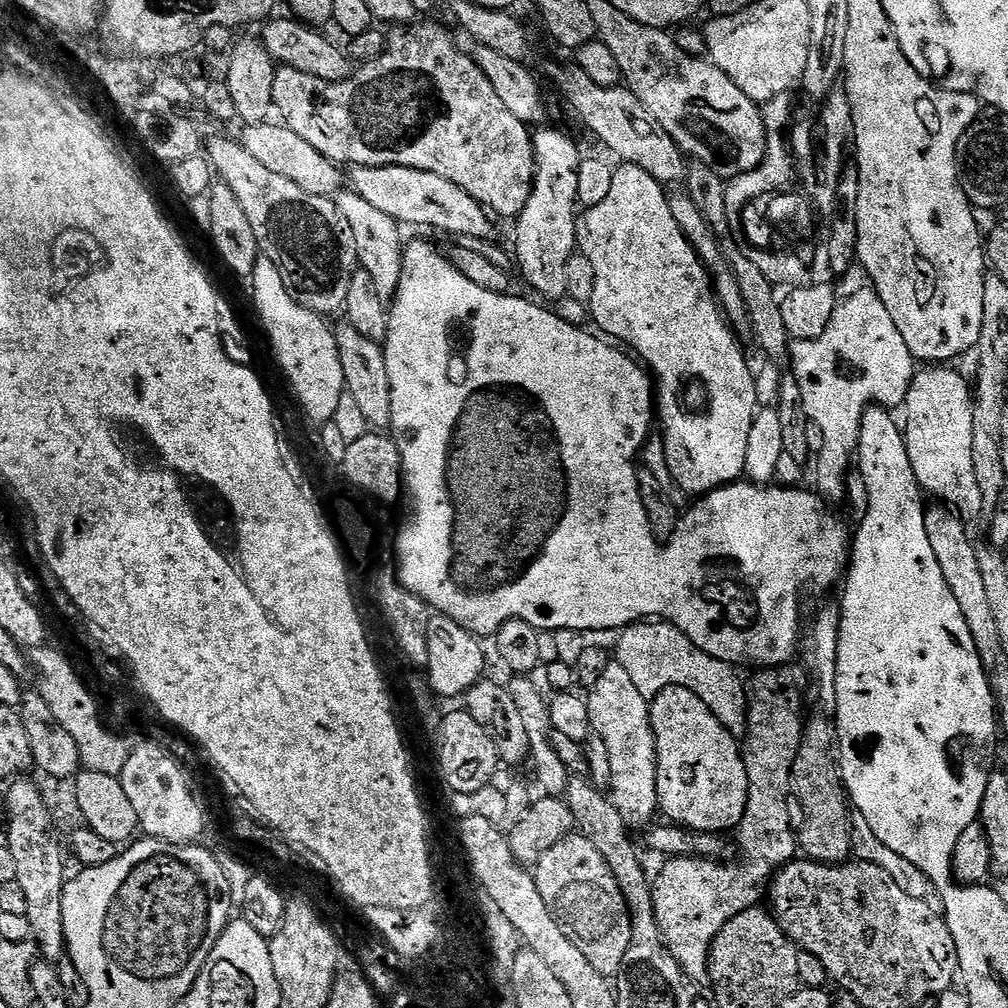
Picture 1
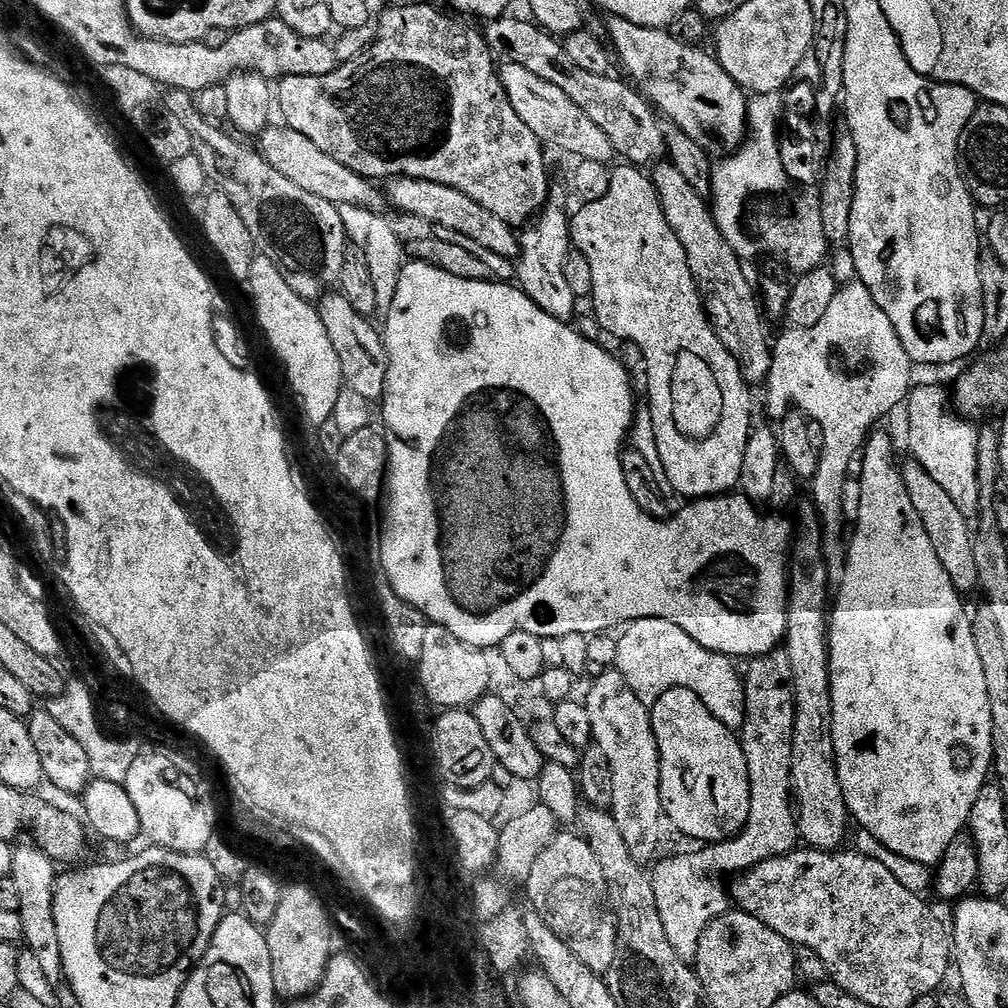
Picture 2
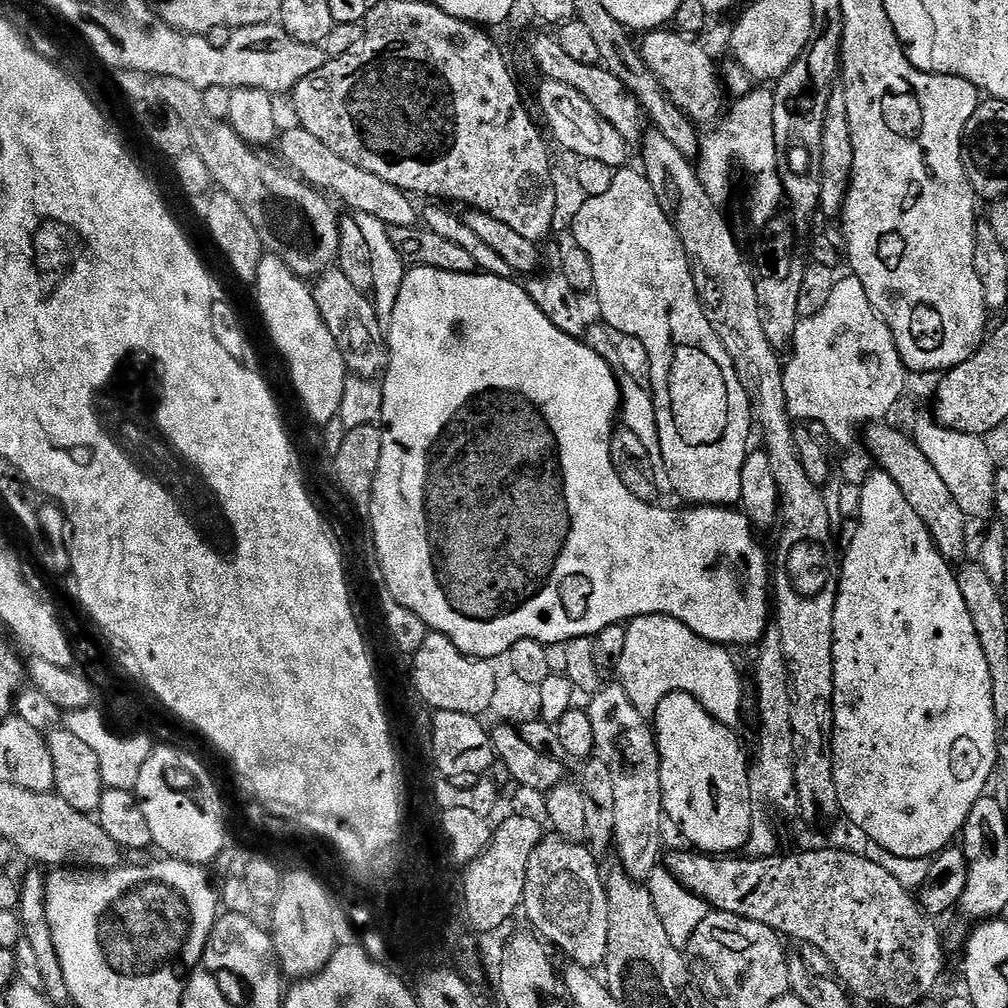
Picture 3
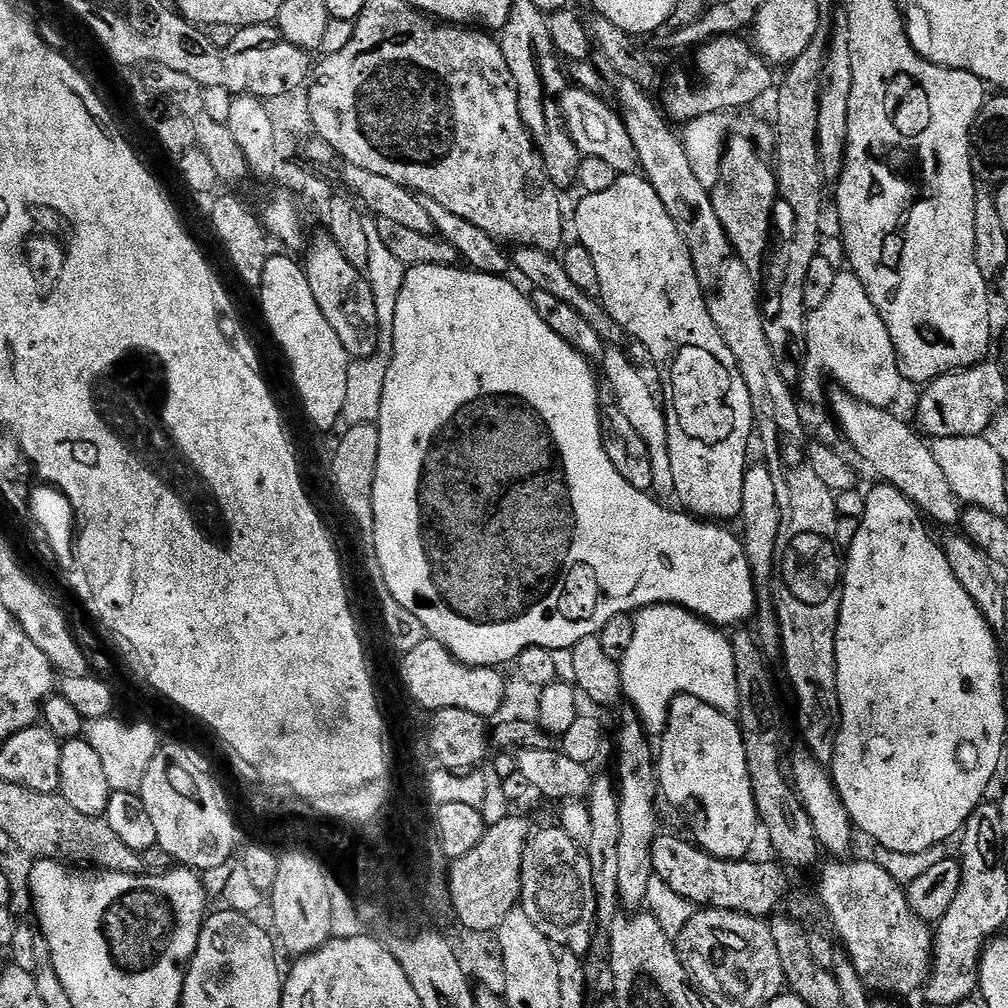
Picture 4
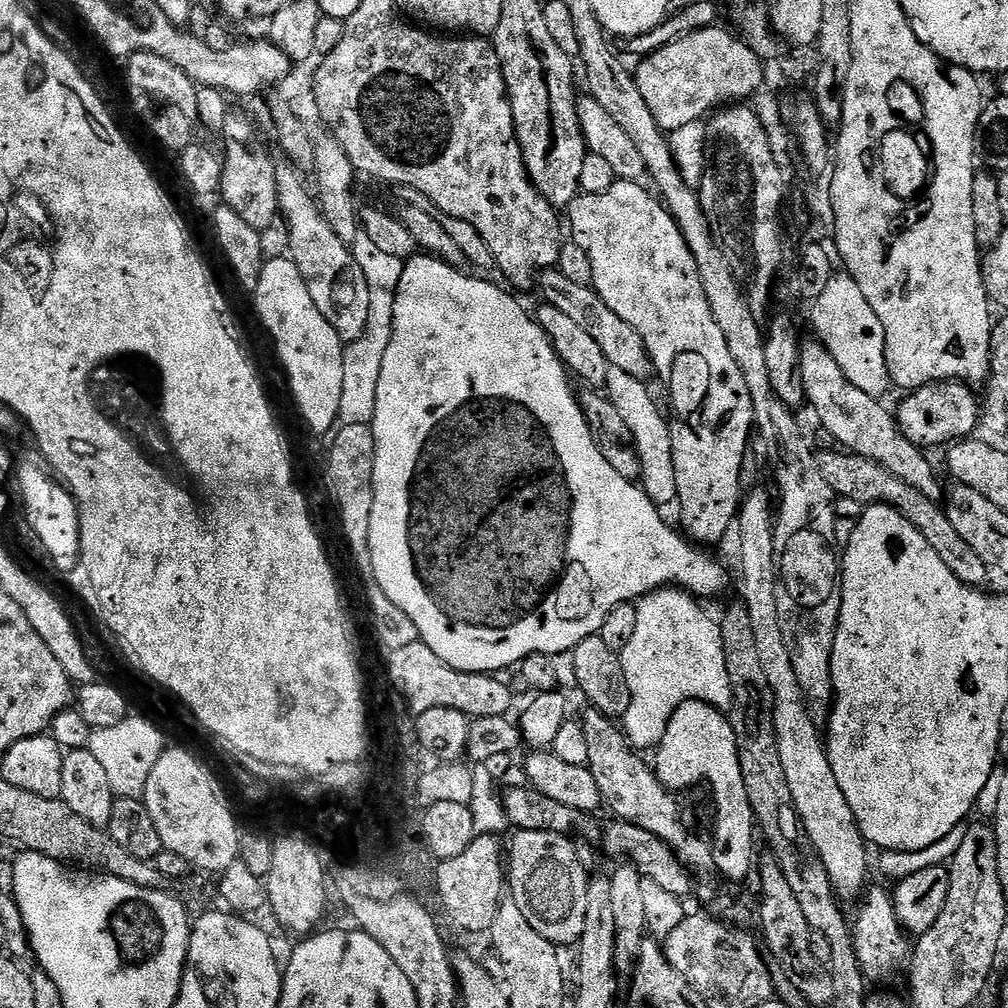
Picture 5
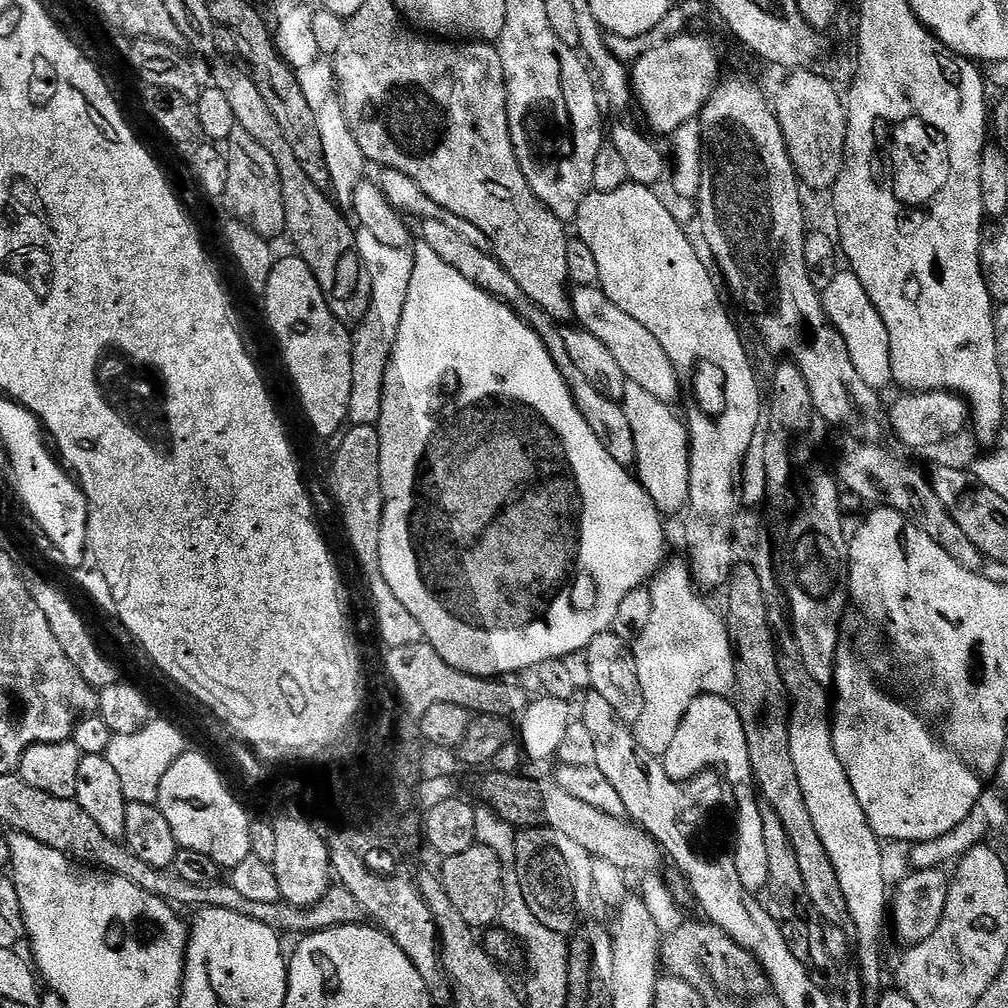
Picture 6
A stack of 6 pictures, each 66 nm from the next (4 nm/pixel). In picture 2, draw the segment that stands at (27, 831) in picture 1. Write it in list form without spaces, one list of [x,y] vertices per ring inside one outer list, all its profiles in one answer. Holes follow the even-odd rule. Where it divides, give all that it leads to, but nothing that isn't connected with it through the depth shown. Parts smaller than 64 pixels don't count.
[[[35,842],[20,844],[12,852],[10,875],[14,887],[18,889],[18,906],[24,935],[22,944],[25,949],[34,952],[46,978],[55,986],[61,983],[64,970],[62,950],[58,946],[58,926],[54,922],[54,894],[58,879],[56,869],[57,862],[48,857]]]

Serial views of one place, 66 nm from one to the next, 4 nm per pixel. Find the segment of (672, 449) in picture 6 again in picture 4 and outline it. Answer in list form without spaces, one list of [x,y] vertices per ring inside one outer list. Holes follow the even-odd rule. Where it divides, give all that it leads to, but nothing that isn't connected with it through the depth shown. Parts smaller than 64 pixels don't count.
[[[616,342],[607,343],[600,359],[602,374],[608,378],[615,400],[618,402],[621,414],[629,426],[644,442],[646,458],[651,462],[651,474],[654,476],[652,492],[660,498],[671,497],[675,493],[673,470],[670,468],[669,450],[667,445],[667,417],[663,407],[656,402],[647,380],[632,364],[627,354]]]

